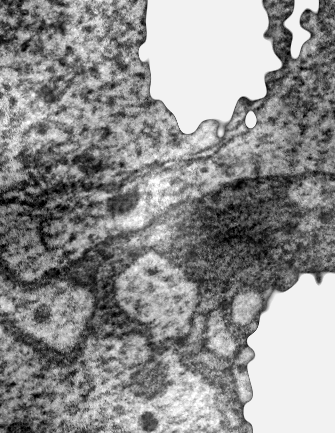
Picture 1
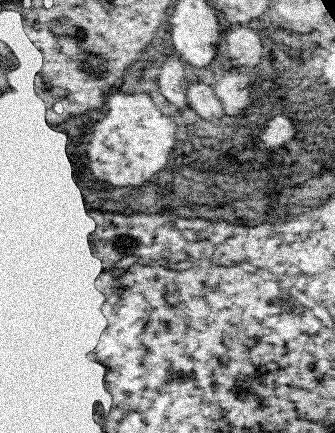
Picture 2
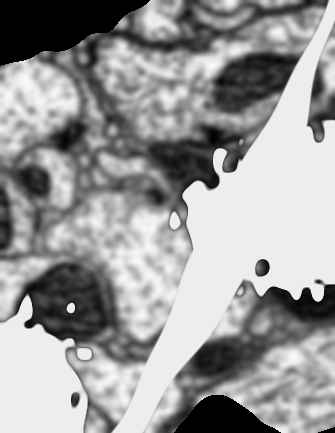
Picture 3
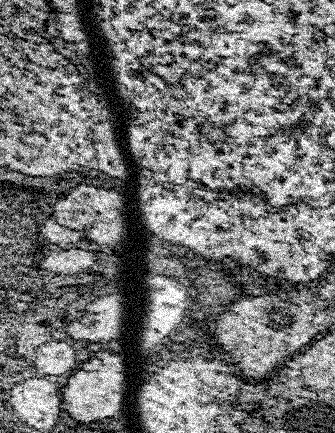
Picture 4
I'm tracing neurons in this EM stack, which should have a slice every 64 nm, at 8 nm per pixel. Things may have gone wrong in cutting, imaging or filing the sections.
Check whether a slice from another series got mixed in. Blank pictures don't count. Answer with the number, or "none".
3

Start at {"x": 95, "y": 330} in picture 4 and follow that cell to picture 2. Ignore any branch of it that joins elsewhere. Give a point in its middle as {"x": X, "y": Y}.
{"x": 233, "y": 89}

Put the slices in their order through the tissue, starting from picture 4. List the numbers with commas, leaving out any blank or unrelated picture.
4, 2, 1

